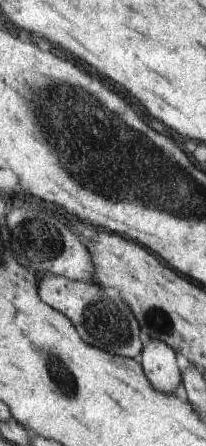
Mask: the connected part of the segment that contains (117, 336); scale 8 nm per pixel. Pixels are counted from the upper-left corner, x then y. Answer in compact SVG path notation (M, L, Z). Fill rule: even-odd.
M46 274L39 278L39 285L41 285L43 301L53 309L65 313L73 321L73 325L77 325L81 337L85 337L85 341L89 341L91 345L109 349L111 353L123 357L137 357L143 351L139 321L131 311L131 307L125 301L121 301L121 297L119 299L109 297L95 282L72 280L53 274Z

